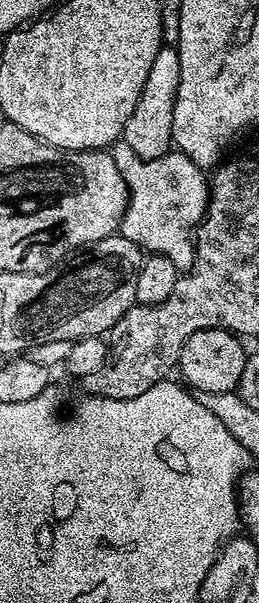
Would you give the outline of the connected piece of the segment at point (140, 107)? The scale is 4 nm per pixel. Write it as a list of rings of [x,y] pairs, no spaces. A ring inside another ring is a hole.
[[[162,45],[159,53],[155,53],[155,61],[151,64],[151,73],[147,73],[147,81],[143,81],[143,93],[139,93],[139,101],[135,101],[135,113],[127,117],[125,126],[123,141],[131,145],[131,149],[139,157],[163,157],[174,146],[173,110],[178,89],[179,53],[176,46]]]

